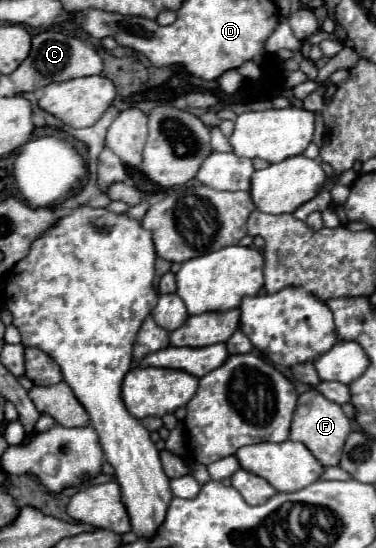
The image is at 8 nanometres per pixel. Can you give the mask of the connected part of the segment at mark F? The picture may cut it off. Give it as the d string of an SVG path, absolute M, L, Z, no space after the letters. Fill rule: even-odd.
M311 388L309 392L301 394L297 400L297 408L293 414L293 424L291 424L291 440L303 442L311 454L323 464L323 466L337 466L341 460L341 452L343 452L343 444L351 432L353 424L351 420L343 414L341 406L327 400L325 396L319 396L319 392L315 392L315 388Z

